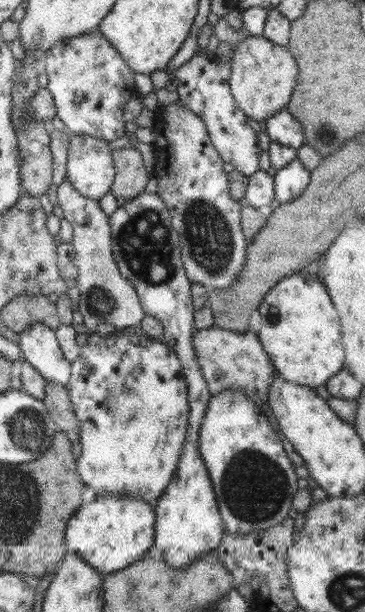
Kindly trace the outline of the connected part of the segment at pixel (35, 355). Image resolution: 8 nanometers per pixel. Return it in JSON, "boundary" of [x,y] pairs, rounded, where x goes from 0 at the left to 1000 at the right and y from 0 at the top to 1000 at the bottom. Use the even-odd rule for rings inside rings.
{"boundary":[[[118,526],[82,528],[55,544],[47,562],[66,577],[66,587],[123,619],[184,632],[195,593],[175,585],[148,538]]]}

